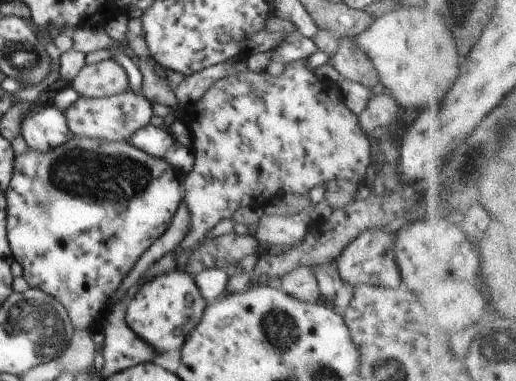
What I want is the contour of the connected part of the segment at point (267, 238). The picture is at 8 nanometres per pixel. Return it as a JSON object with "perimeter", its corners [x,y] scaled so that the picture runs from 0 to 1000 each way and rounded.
{"perimeter":[[[597,554],[570,567],[521,567],[514,562],[498,588],[494,622],[500,635],[510,635],[510,640],[564,646],[566,654],[587,630],[603,585]]]}

